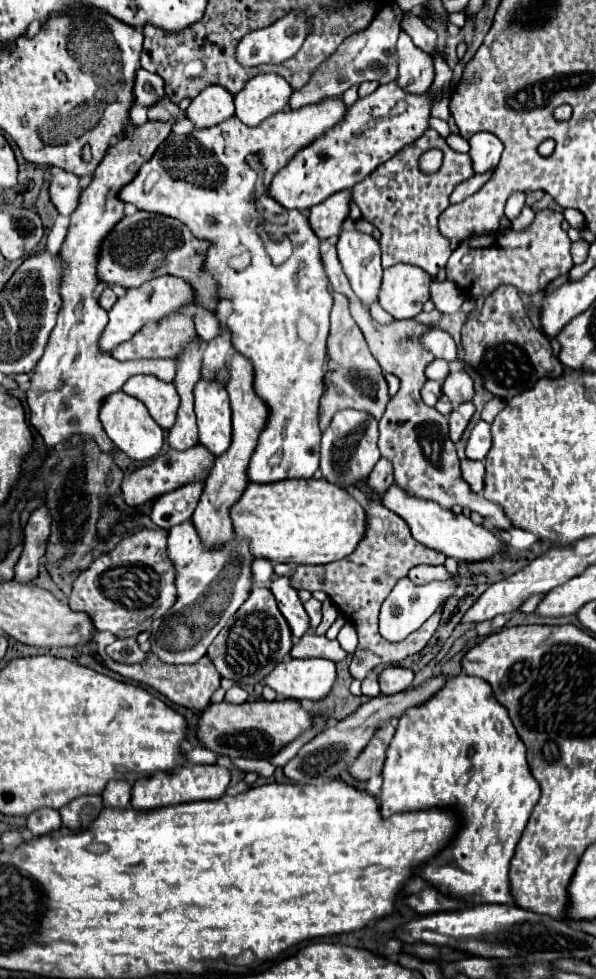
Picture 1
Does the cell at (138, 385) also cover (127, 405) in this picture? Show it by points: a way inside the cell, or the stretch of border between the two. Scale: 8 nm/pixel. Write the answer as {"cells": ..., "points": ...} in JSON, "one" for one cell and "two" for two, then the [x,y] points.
{"cells":"two","points":[[122,391],[144,402],[144,409],[149,411],[151,418],[163,430]]}

